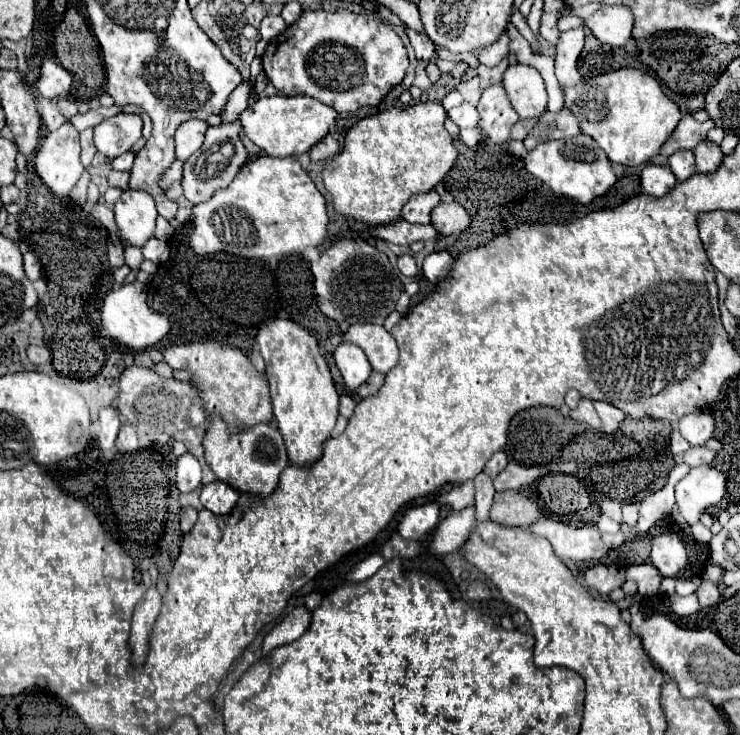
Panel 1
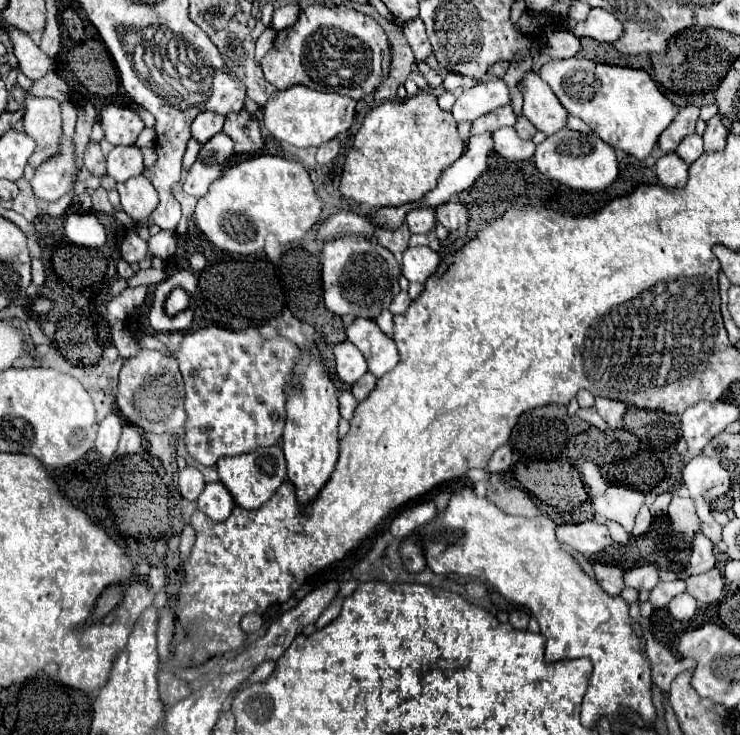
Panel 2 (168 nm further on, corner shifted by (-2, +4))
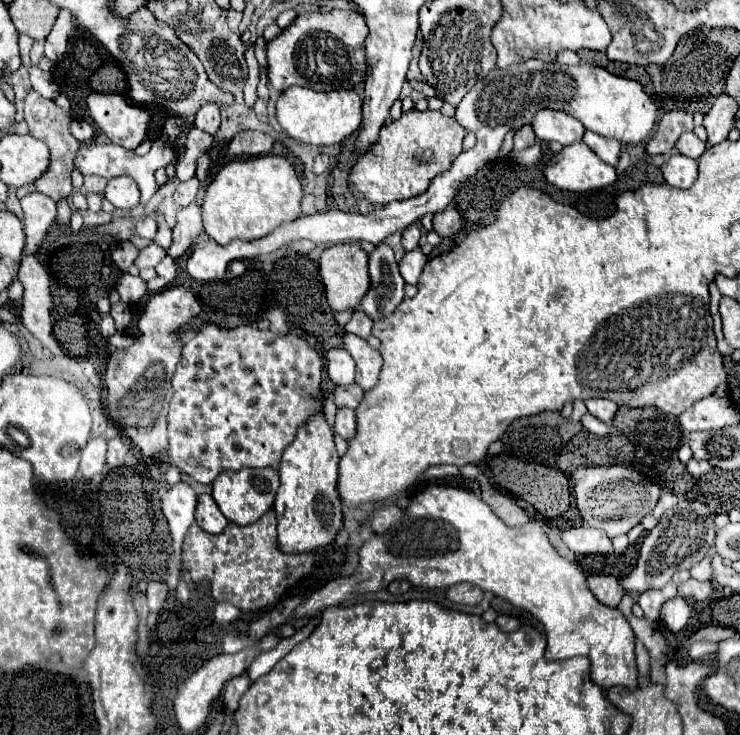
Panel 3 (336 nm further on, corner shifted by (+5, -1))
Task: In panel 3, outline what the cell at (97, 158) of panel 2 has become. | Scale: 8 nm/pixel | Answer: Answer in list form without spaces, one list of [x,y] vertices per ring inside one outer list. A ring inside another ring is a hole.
[[[84,176],[84,188],[88,192],[102,192],[106,188],[106,178],[100,178],[100,176]]]

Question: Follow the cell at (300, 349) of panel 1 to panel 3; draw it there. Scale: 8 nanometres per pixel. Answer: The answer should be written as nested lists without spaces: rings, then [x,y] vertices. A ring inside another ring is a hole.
[[[320,410],[298,428],[280,460],[280,488],[274,510],[278,516],[278,542],[282,552],[314,552],[334,542],[344,524],[340,498],[336,496],[338,460],[340,456],[332,440],[332,428]]]

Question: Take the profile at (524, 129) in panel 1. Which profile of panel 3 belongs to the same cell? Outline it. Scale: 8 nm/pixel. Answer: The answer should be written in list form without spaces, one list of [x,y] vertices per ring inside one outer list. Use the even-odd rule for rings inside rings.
[[[524,126],[524,128],[516,130],[516,136],[514,136],[514,150],[524,150],[524,148],[530,148],[532,144],[536,144],[536,136],[534,136],[532,126]]]

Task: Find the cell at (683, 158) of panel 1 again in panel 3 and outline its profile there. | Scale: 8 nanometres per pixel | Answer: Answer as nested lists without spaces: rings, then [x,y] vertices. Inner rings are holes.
[[[686,132],[678,138],[676,142],[676,150],[688,158],[698,158],[704,150],[706,150],[706,144],[702,140],[698,140],[692,132]]]

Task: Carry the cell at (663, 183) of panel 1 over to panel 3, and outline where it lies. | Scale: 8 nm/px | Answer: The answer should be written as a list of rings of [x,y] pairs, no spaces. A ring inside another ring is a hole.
[[[682,154],[670,156],[670,160],[660,168],[664,182],[674,188],[690,188],[690,184],[696,180],[698,162],[690,160]]]

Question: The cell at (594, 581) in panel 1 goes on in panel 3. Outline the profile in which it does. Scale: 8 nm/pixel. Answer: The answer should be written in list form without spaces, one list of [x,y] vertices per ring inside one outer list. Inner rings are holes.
[[[590,574],[587,576],[590,592],[606,606],[616,606],[624,594],[620,582],[614,576]]]

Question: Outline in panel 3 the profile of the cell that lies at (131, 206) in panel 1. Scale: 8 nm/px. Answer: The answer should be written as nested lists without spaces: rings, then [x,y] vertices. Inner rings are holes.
[[[118,176],[118,178],[108,180],[106,198],[108,198],[116,208],[130,210],[130,208],[134,208],[134,206],[138,204],[140,190],[138,190],[136,182],[132,182],[128,176]]]

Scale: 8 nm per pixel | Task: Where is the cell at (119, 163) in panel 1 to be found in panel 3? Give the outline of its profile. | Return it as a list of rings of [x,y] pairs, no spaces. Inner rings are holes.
[[[154,140],[152,148],[150,148],[150,152],[146,156],[136,156],[134,152],[124,150],[118,144],[96,144],[92,148],[86,148],[84,144],[80,144],[78,156],[76,156],[76,166],[78,166],[78,170],[82,174],[98,174],[98,176],[104,176],[107,180],[120,175],[130,176],[138,184],[138,188],[142,192],[140,206],[146,206],[150,202],[150,198],[154,196],[154,192],[158,190],[158,184],[154,180],[154,172],[158,168],[164,168],[170,160],[172,160],[172,148],[162,140]]]

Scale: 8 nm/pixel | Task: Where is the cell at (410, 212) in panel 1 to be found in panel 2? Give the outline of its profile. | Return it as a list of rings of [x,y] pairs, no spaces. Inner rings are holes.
[[[411,211],[407,215],[407,227],[411,233],[427,233],[435,225],[435,211]]]

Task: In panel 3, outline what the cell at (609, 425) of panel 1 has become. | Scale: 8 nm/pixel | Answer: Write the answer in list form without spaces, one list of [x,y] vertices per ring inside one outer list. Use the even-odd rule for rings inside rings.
[[[594,398],[594,400],[586,402],[586,408],[588,408],[588,412],[592,416],[596,416],[598,420],[610,424],[614,414],[616,414],[616,410],[618,410],[618,404],[612,402],[612,400],[606,400],[606,398]]]

